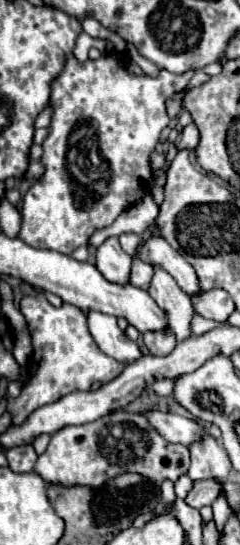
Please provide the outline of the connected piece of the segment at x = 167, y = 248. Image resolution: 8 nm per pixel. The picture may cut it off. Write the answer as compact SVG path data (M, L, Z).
M151 235L151 239L147 239L147 243L141 241L137 245L133 257L139 257L145 263L163 267L187 295L199 293L195 269L161 235Z

